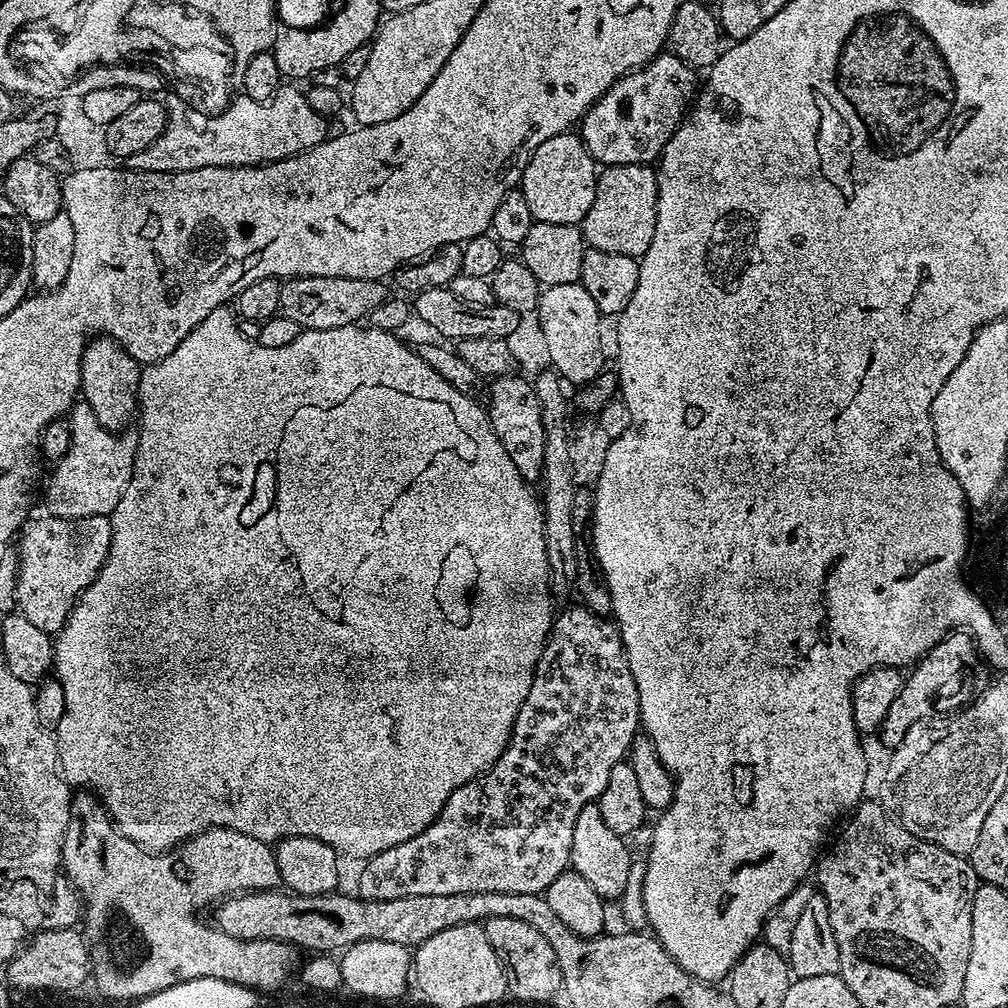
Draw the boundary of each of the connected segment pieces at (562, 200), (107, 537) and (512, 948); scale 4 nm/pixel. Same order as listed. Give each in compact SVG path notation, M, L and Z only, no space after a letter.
M569 130L554 138L546 138L530 158L519 182L520 193L530 206L535 222L562 222L583 225L590 206L594 206L594 190L598 165L586 150L583 140Z
M44 514L41 520L29 519L18 533L18 571L16 574L16 608L38 630L55 634L64 629L76 599L94 582L100 567L110 554L112 522L107 516L87 516L81 520L65 520L62 516Z
M490 918L483 921L482 927L486 938L490 938L490 946L494 946L494 954L498 954L502 962L511 999L525 1000L528 1004L540 1004L543 1000L550 999L555 992L561 991L560 967L554 958L554 950L550 950L550 942L546 942L546 938L542 938L542 934L534 930L534 926L518 922L518 918Z

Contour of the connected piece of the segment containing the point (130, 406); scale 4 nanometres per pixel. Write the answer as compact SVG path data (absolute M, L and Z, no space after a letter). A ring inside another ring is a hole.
M107 338L89 339L80 359L80 392L83 403L94 410L94 418L98 418L101 426L109 434L119 433L133 423L138 412L140 395L140 370L142 365L115 340Z

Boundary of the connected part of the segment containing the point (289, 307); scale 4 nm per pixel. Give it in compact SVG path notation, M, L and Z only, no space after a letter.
M293 276L281 283L280 312L298 322L302 330L338 330L338 326L359 325L383 300L389 299L384 280L366 278L330 278L329 276Z

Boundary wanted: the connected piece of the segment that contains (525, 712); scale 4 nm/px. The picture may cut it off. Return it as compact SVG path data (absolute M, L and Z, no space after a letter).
M583 606L577 608L568 608L564 613L557 615L552 622L552 629L548 632L548 641L544 643L542 654L536 663L536 670L532 674L530 682L530 694L526 694L526 702L522 702L522 706L518 710L518 718L514 718L514 726L512 733L508 739L508 749L504 751L498 758L498 762L494 762L480 776L474 777L470 782L466 782L462 786L458 786L458 790L454 790L454 794L450 794L450 798L446 798L446 806L442 806L442 810L438 814L438 818L434 818L434 822L430 826L426 826L426 830L422 830L422 834L418 834L414 838L410 838L410 842L402 842L398 846L390 846L390 850L382 850L382 854L377 856L369 856L363 861L360 872L360 889L358 895L361 900L393 900L394 898L410 898L414 894L534 894L539 892L544 894L550 886L550 882L554 882L554 878L558 878L563 874L570 864L570 846L574 842L574 821L578 819L578 813L582 810L582 806L599 801L602 790L606 790L606 781L610 778L610 770L614 765L621 763L629 755L629 748L632 747L632 741L636 739L640 727L640 707L638 706L638 688L634 686L634 674L630 674L630 666L628 659L624 653L624 647L620 641L620 632L617 630L615 623L611 619L595 616L590 609Z

